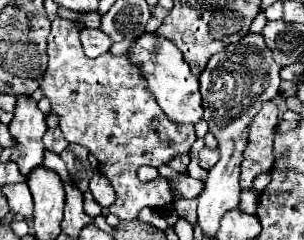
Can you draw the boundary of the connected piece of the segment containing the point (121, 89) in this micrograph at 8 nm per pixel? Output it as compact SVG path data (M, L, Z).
M56 17L52 21L52 31L48 35L48 67L40 81L40 91L44 97L50 99L52 113L58 115L60 129L62 129L64 137L70 143L78 143L78 145L86 147L98 159L100 175L104 175L108 179L108 183L112 185L112 189L116 193L116 201L108 207L108 211L112 215L116 215L120 219L136 219L144 207L164 209L172 203L170 187L168 187L166 179L154 179L154 181L142 183L136 177L136 171L142 165L164 165L170 159L174 159L176 155L190 153L190 149L196 141L194 125L178 125L178 123L170 121L166 117L166 113L162 113L162 109L156 105L154 97L148 93L146 83L142 81L142 75L140 75L140 69L134 67L126 55L114 57L110 53L104 53L98 59L88 59L82 51L80 29L76 29L76 23Z

